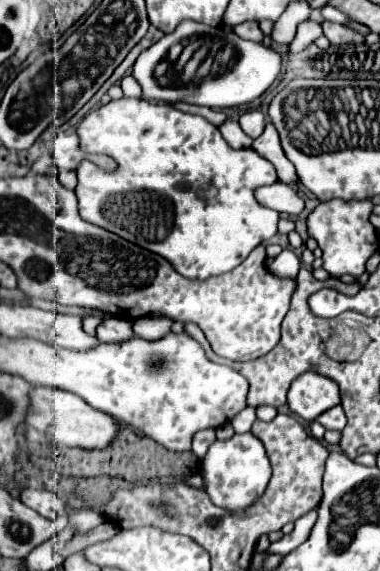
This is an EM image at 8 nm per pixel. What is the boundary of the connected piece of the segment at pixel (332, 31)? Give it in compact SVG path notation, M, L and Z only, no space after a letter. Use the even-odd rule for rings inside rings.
M323 21L323 35L331 41L331 45L341 45L341 43L363 43L363 35L339 25L339 23L331 23L331 21Z

